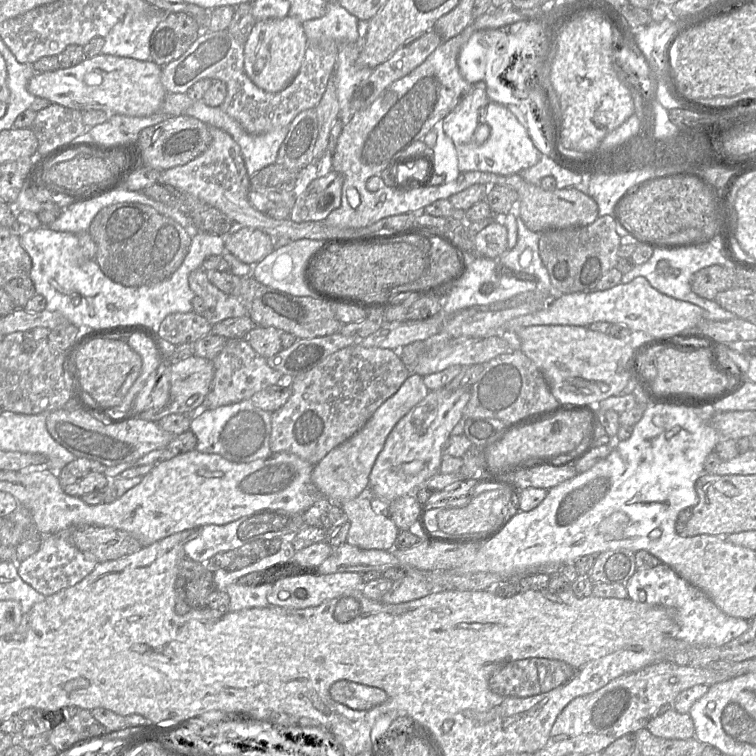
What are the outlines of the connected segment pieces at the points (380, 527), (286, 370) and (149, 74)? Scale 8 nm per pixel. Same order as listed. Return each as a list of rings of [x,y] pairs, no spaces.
[[[368,493],[338,504],[350,523],[348,544],[364,549],[394,548],[399,528]]]
[[[341,333],[308,339],[298,338],[292,346],[266,360],[271,368],[283,375],[296,377],[311,370],[331,354],[356,344],[361,339],[363,338],[353,338]]]
[[[99,54],[71,68],[36,73],[28,83],[28,91],[52,104],[81,112],[103,110],[108,114],[147,117],[160,111],[167,95],[161,73],[162,67],[151,61]]]

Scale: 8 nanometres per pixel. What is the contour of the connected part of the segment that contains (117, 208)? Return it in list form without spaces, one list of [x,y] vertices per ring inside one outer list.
[[[124,202],[101,209],[90,226],[97,245],[96,261],[119,285],[149,286],[168,279],[188,254],[191,236],[176,221],[140,203]]]

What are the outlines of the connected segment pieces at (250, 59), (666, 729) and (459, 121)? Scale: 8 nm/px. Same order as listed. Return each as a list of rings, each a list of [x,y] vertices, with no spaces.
[[[286,16],[257,21],[244,44],[244,70],[260,89],[276,93],[287,88],[298,74],[305,56],[307,36],[302,23]]]
[[[673,708],[653,717],[646,727],[654,736],[665,739],[688,739],[695,737],[694,722],[688,713],[682,714]]]
[[[485,84],[473,86],[472,91],[442,120],[443,131],[455,145],[460,173],[481,171],[508,176],[536,165],[543,155],[535,147],[526,128],[507,107],[489,99]]]

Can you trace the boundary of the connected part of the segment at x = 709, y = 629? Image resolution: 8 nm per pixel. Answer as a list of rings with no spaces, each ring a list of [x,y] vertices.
[[[664,563],[650,569],[637,569],[626,582],[625,588],[631,600],[670,610],[678,625],[676,639],[694,646],[722,646],[750,627],[749,620],[725,614],[704,592],[688,583]]]

